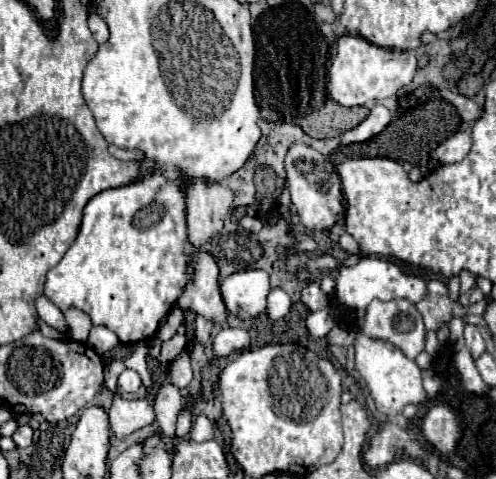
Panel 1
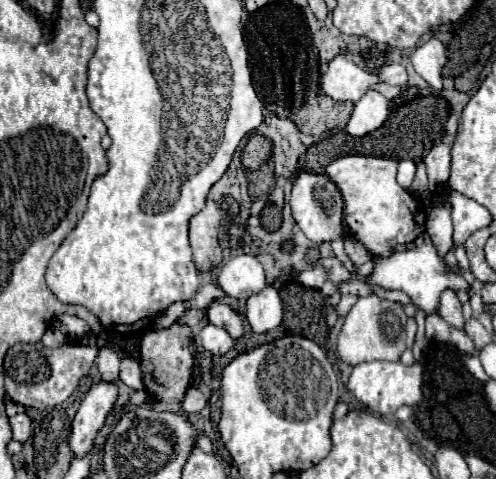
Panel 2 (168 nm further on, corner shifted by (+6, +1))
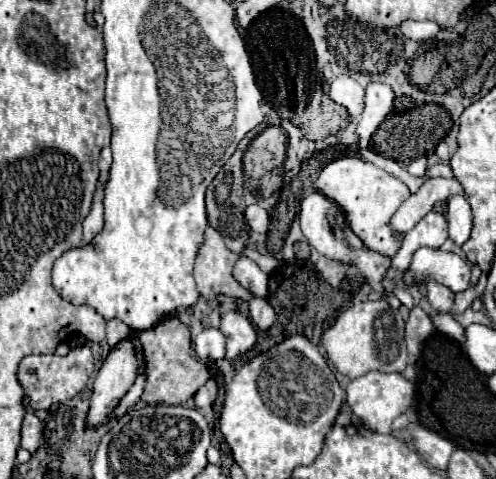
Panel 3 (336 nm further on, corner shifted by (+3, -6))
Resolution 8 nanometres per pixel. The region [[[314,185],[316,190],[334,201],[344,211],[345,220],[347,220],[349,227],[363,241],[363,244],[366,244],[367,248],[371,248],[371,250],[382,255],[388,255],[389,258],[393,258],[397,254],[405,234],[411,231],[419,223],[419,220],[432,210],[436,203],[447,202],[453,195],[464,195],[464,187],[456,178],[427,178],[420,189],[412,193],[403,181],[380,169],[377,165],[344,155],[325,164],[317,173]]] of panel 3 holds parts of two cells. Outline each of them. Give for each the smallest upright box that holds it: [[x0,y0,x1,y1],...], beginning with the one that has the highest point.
[[314,155,412,258],[390,178,464,237]]

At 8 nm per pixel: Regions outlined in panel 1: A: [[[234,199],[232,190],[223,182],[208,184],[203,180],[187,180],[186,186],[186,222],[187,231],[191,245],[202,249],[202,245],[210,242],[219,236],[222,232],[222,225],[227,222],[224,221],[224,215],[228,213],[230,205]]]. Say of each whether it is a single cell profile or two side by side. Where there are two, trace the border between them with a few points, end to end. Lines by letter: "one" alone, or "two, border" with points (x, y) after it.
A: one

